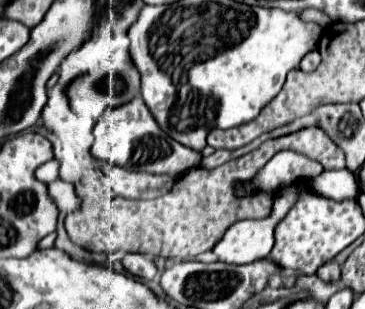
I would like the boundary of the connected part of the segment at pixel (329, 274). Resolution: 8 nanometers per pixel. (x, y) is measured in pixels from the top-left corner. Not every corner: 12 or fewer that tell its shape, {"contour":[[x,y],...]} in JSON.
{"contour":[[328,261],[318,267],[316,275],[324,281],[340,277],[340,265]]}

